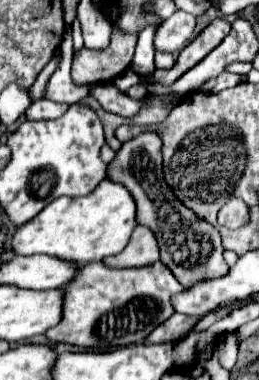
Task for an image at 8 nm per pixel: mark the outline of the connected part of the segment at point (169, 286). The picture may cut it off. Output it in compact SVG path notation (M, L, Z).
M160 261L140 269L110 269L104 263L88 263L76 269L72 283L62 287L64 315L60 323L44 335L48 341L98 351L144 343L146 337L174 313L170 297L182 289L172 271Z

